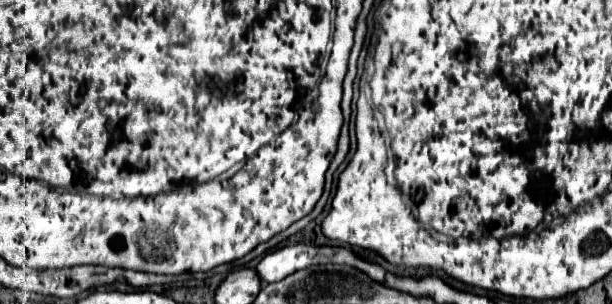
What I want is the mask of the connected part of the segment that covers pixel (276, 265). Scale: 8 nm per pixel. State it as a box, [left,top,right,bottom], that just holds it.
[257,244,317,284]

